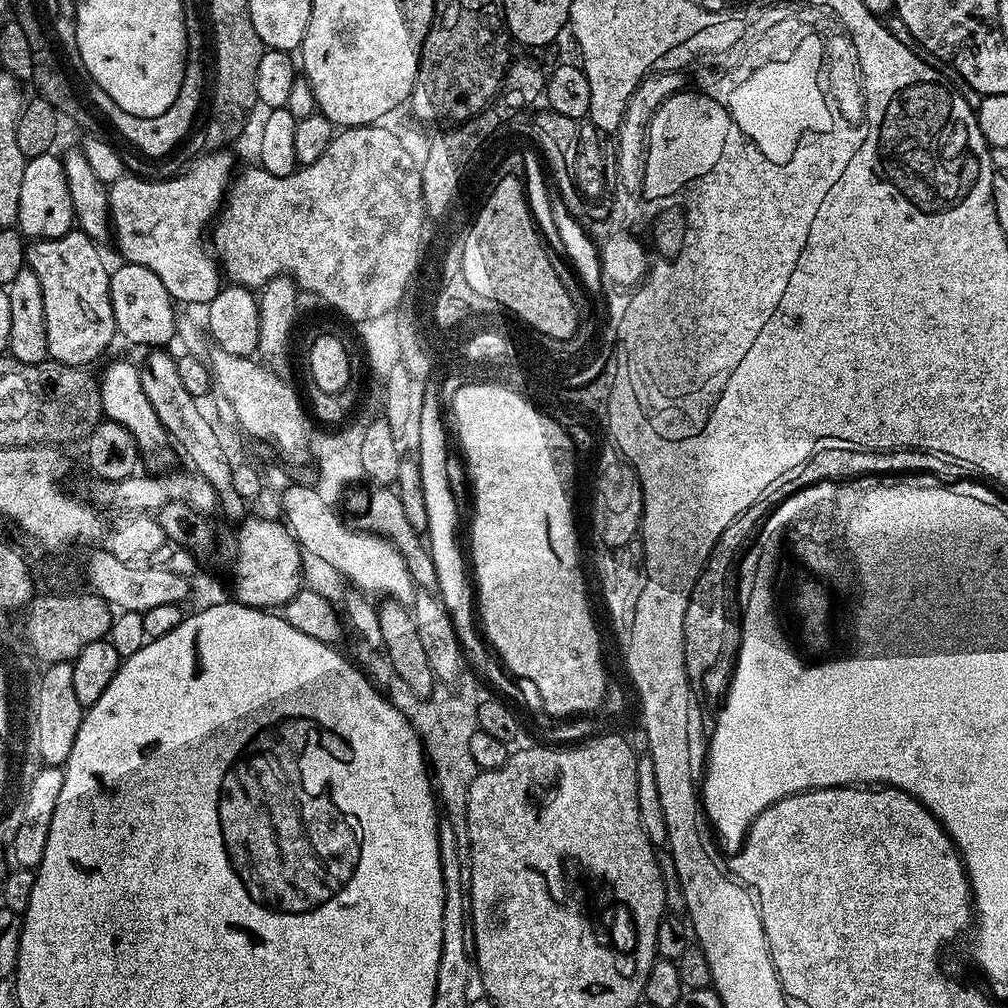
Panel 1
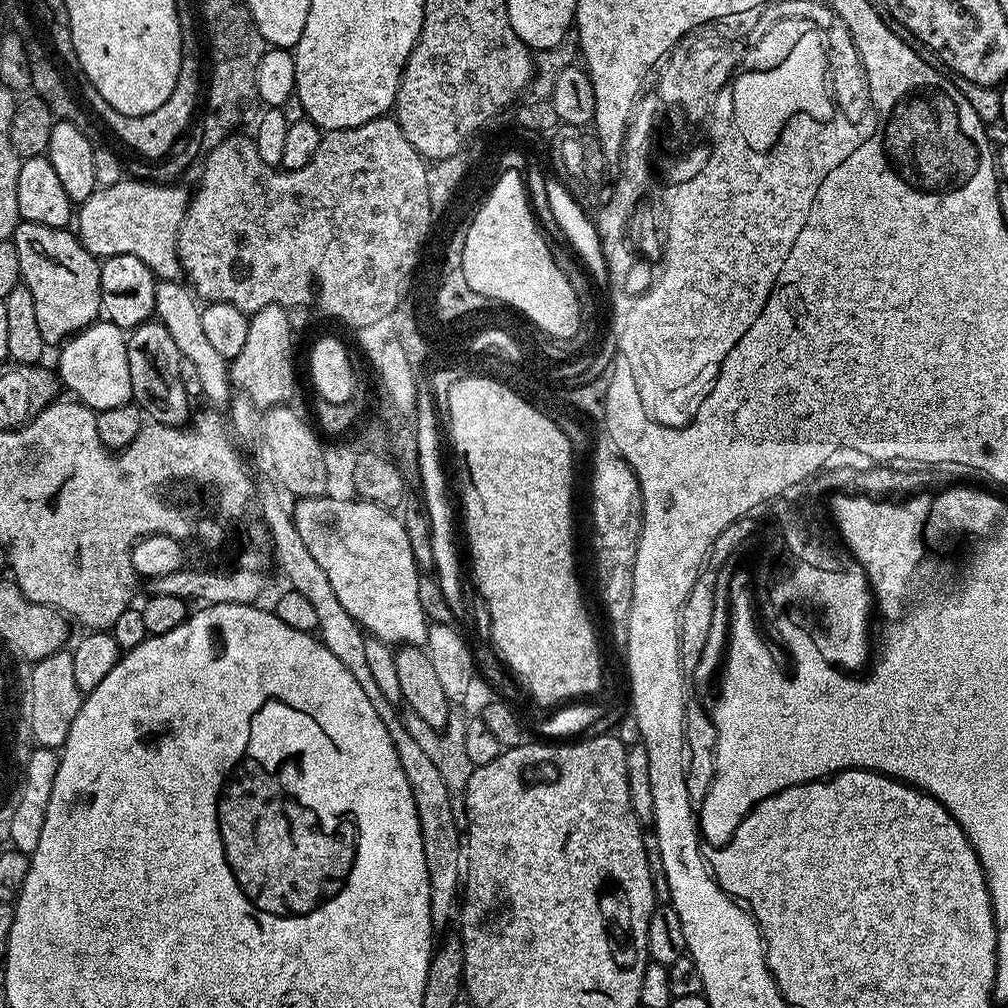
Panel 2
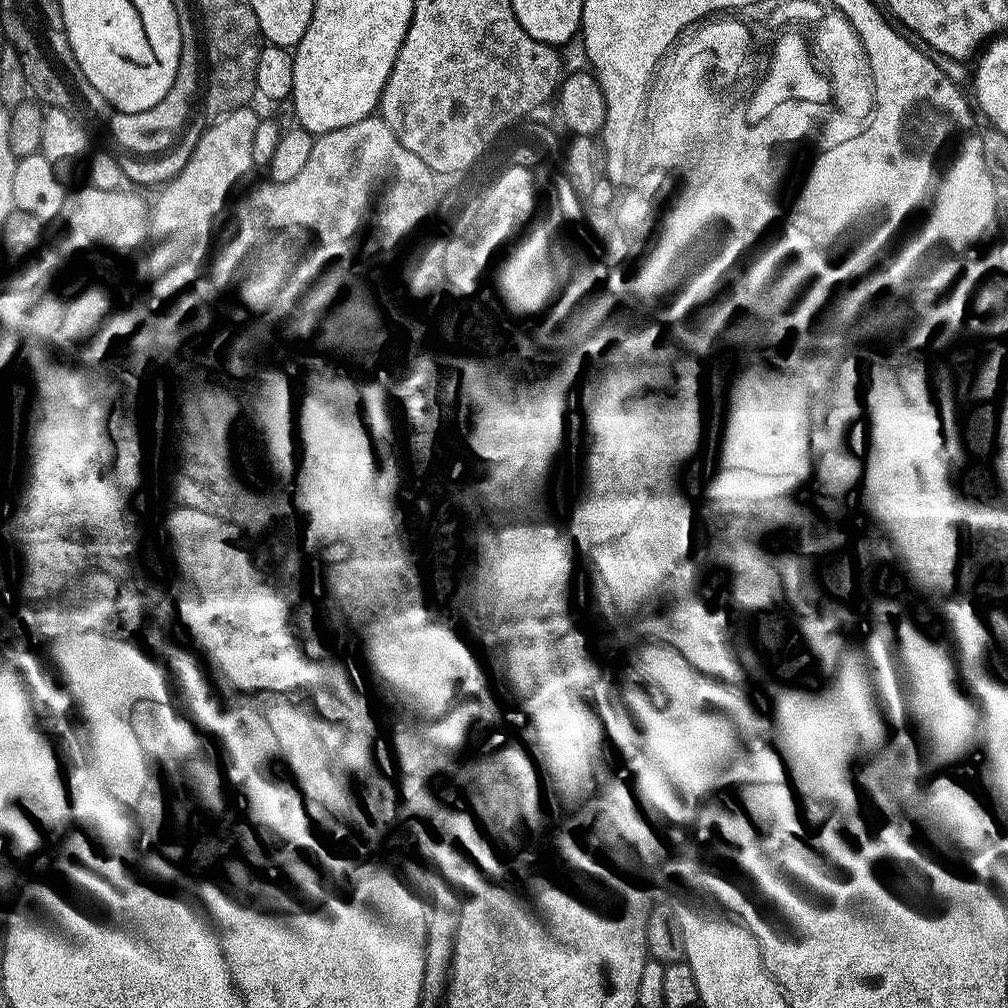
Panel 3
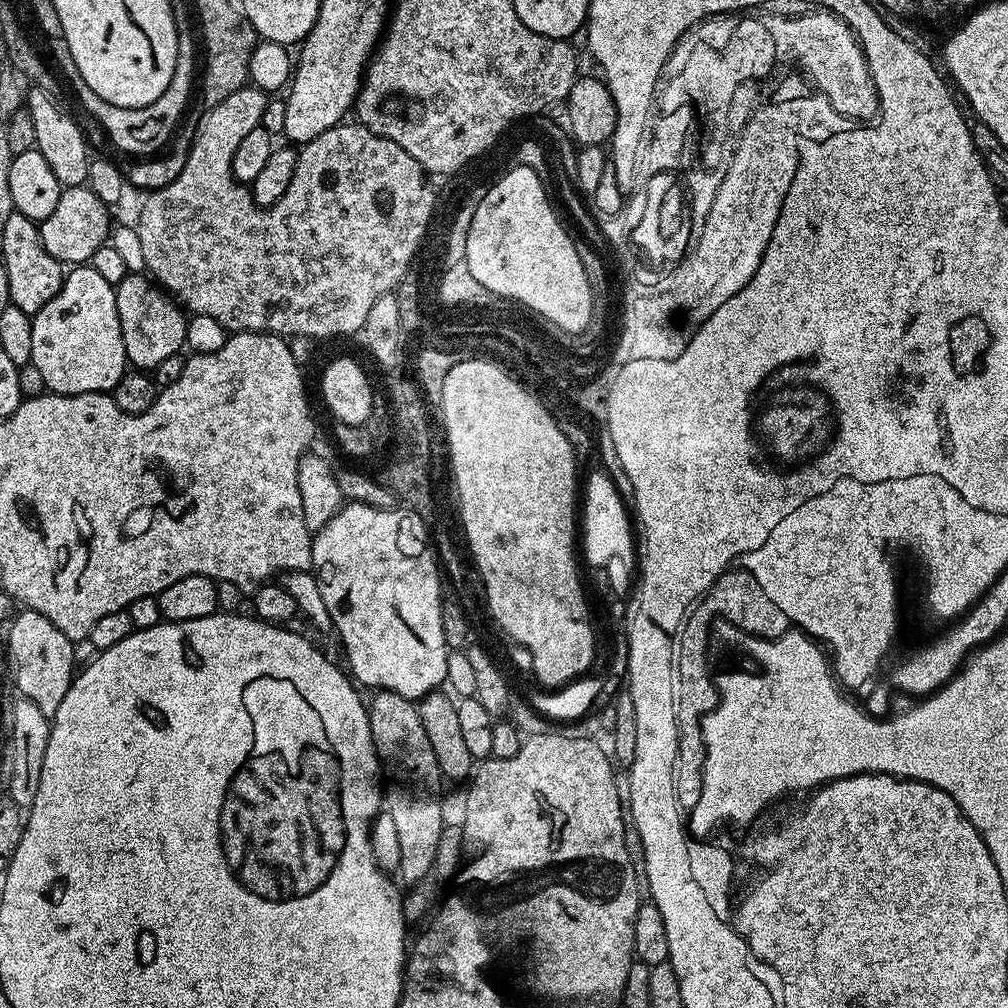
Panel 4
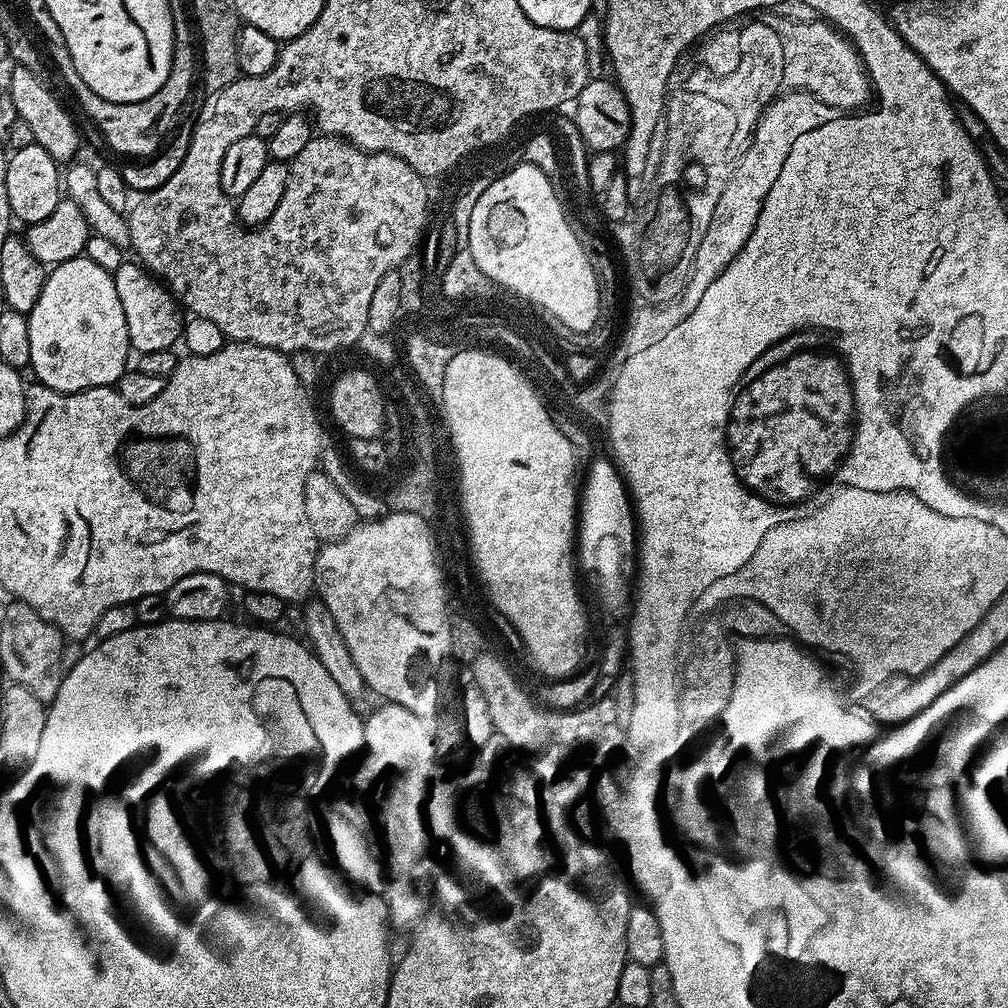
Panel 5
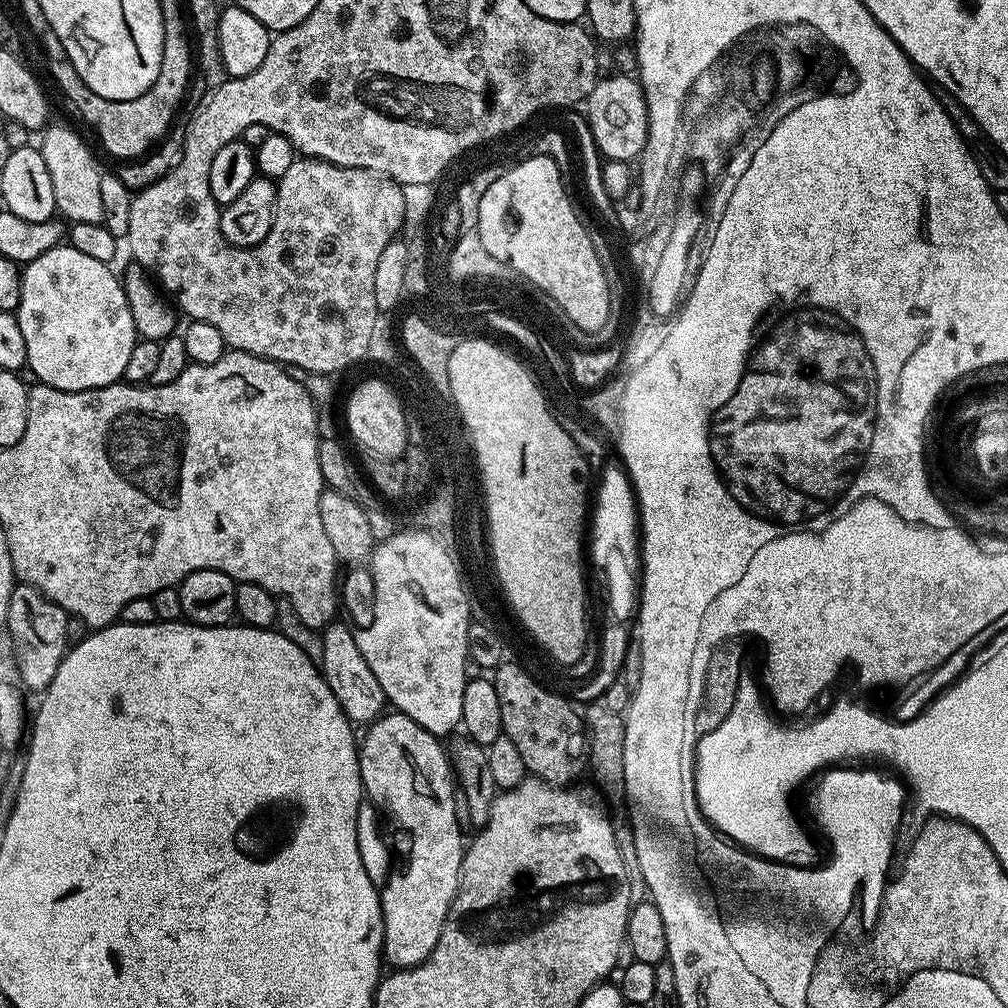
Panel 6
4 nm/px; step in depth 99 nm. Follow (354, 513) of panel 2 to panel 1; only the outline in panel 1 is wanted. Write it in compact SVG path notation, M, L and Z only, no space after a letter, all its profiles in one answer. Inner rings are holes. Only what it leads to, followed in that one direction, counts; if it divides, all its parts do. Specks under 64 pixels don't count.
M289 483L288 487L279 493L278 498L280 508L284 511L283 523L307 555L309 552L310 555L317 556L322 563L329 564L338 575L345 576L351 587L367 593L372 598L401 602L413 599L414 585L406 570L406 562L388 540L383 540L372 532L365 532L359 527L351 528L350 525L343 524L340 521L341 513L335 507L322 502L321 496L311 483Z

